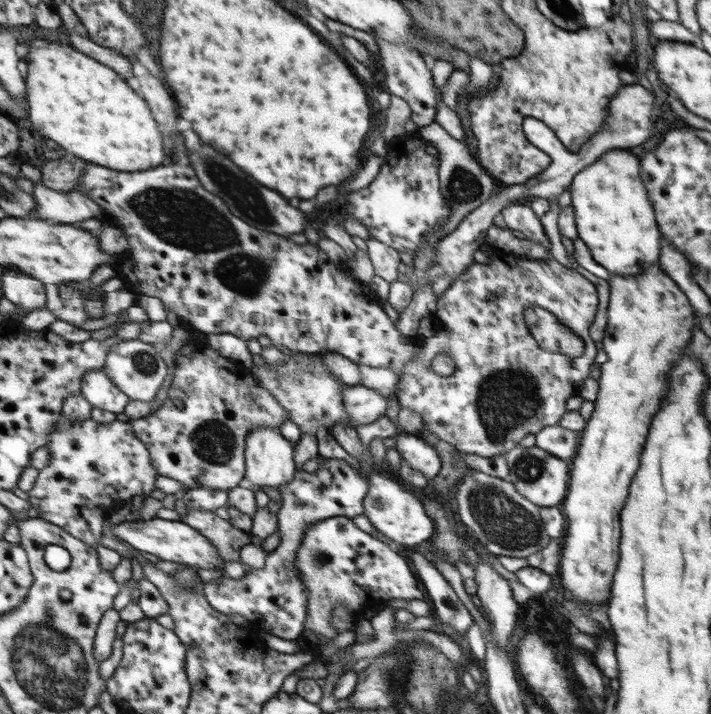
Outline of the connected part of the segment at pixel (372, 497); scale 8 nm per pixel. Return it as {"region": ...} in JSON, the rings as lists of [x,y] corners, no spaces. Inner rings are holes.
{"region":[[[370,473],[369,491],[363,502],[363,514],[368,517],[372,526],[393,540],[394,544],[400,545],[406,549],[422,544],[426,540],[431,540],[435,534],[435,520],[429,515],[422,502],[406,492],[400,484],[388,480],[388,478],[380,478],[378,474]]]}

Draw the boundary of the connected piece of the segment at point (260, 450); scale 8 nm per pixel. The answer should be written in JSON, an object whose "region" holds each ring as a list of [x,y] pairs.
{"region":[[[259,426],[252,431],[248,437],[249,446],[247,446],[247,478],[252,481],[254,490],[262,490],[262,486],[272,486],[278,489],[280,486],[290,484],[299,476],[298,464],[294,460],[296,444],[290,442],[280,429],[272,429],[271,426]]]}

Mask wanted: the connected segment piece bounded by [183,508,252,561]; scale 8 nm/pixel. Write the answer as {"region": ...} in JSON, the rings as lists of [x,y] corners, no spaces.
{"region":[[[189,508],[183,522],[193,525],[204,536],[208,536],[210,540],[213,540],[222,558],[228,561],[242,558],[242,548],[252,544],[250,532],[244,532],[244,530],[236,528],[232,522],[225,520],[211,510]]]}

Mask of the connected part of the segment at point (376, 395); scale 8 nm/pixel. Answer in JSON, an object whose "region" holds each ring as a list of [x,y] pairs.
{"region":[[[361,384],[346,387],[341,395],[343,407],[357,428],[384,415],[388,401],[392,399]]]}

